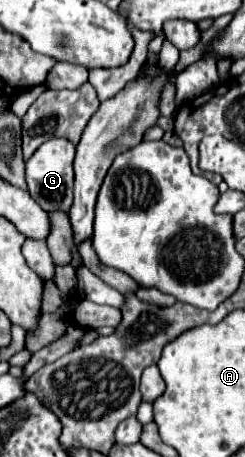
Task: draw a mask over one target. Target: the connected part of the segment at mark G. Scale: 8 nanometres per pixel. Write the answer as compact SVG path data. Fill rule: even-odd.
M49 139L45 141L29 159L27 159L27 185L31 197L45 209L45 211L69 211L73 199L73 155L75 145L67 139Z

